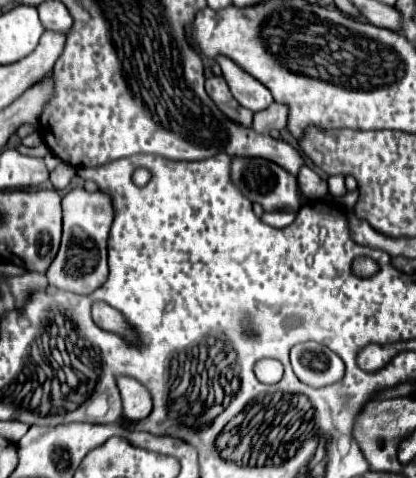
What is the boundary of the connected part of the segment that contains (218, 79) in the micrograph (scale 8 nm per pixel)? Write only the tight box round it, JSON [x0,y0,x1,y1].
[206,76,252,126]

